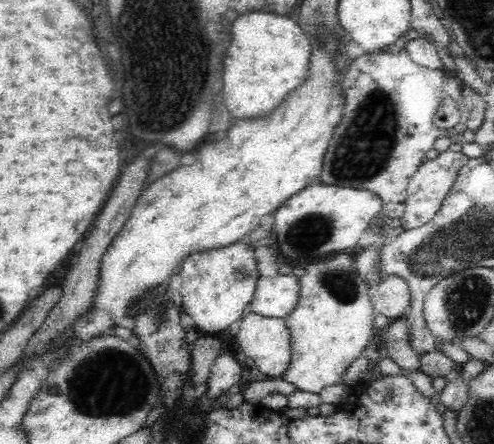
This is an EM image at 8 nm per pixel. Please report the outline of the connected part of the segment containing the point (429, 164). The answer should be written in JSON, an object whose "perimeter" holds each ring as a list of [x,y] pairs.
{"perimeter":[[[446,150],[441,152],[436,159],[425,159],[417,168],[417,171],[411,176],[408,183],[408,197],[406,199],[405,213],[400,217],[400,226],[404,231],[419,228],[425,223],[429,223],[437,215],[443,200],[451,191],[455,179],[460,170],[469,161],[466,155],[461,152]]]}

